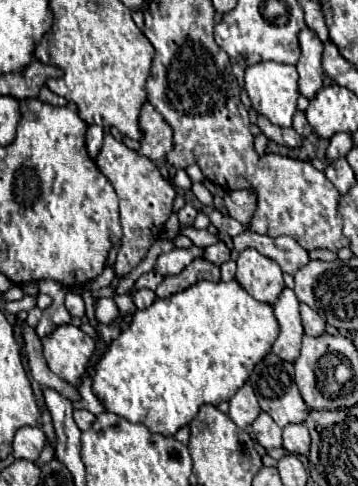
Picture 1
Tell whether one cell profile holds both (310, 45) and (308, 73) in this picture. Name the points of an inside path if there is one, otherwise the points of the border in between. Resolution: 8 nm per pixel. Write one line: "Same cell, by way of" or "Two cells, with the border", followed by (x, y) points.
Same cell, by way of (310, 59)

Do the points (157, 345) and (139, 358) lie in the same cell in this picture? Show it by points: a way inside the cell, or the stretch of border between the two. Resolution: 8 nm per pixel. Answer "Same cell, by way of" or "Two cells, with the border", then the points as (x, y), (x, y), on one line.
Same cell, by way of (149, 355)

